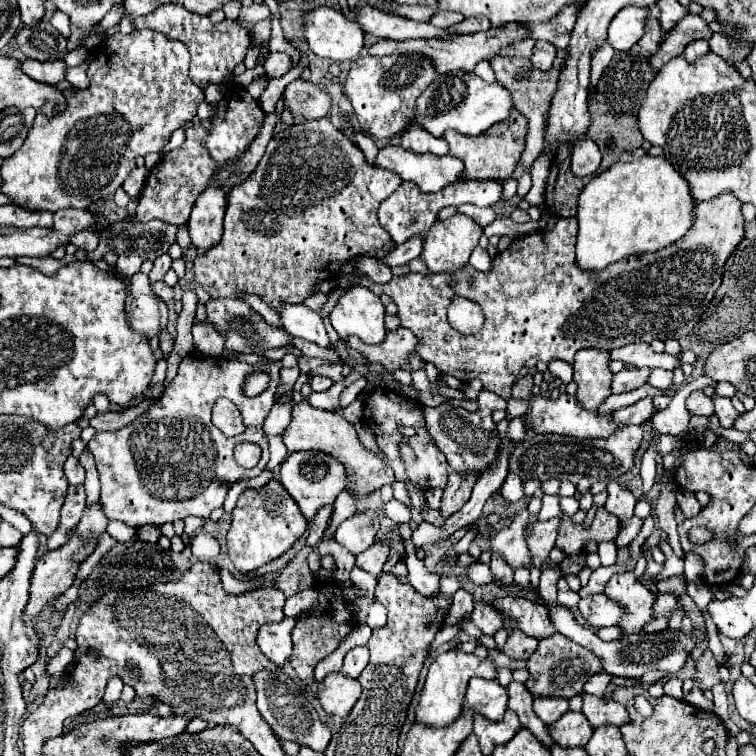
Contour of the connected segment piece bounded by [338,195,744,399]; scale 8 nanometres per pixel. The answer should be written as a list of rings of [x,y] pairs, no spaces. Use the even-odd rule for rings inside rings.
[[[732,195],[696,203],[696,219],[680,241],[664,251],[632,255],[630,259],[612,263],[600,273],[584,273],[574,265],[576,219],[558,219],[556,227],[544,231],[544,235],[540,231],[514,239],[510,247],[494,259],[492,273],[480,273],[468,265],[468,269],[456,273],[456,277],[408,273],[404,277],[392,277],[384,285],[348,273],[338,279],[338,285],[362,285],[376,295],[390,295],[398,305],[402,327],[410,329],[420,339],[416,353],[424,361],[434,363],[440,373],[454,375],[464,383],[478,377],[484,389],[504,399],[510,397],[512,383],[526,375],[538,361],[548,363],[552,359],[564,359],[572,363],[578,349],[612,351],[636,341],[676,339],[682,349],[700,355],[700,363],[694,363],[692,371],[692,377],[698,377],[706,359],[704,343],[700,341],[704,309],[708,309],[708,301],[712,301],[722,285],[728,253],[732,253],[732,247],[744,237],[740,207],[742,203]],[[450,279],[454,279],[456,285],[450,285]],[[454,293],[482,307],[484,325],[476,335],[458,337],[458,331],[448,323],[446,311]],[[676,293],[706,295],[704,301],[702,297],[698,301],[698,295],[692,295],[692,299],[688,297],[686,305],[690,311],[676,311]]]

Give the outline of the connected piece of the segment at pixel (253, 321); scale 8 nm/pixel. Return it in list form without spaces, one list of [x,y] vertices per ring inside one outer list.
[[[226,297],[226,299],[210,299],[210,313],[206,317],[206,323],[210,323],[210,325],[216,327],[216,331],[226,339],[226,349],[230,349],[230,351],[264,355],[268,349],[294,347],[292,337],[284,329],[266,323],[242,299],[232,299],[232,297]]]

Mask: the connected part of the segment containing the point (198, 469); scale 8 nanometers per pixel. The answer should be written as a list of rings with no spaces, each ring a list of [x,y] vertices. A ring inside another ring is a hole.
[[[186,355],[180,363],[178,375],[148,413],[118,431],[100,431],[90,439],[88,451],[94,455],[100,475],[100,505],[104,515],[138,529],[144,525],[160,527],[190,515],[208,517],[214,509],[222,507],[232,483],[258,477],[268,463],[268,441],[264,439],[262,423],[274,405],[280,369],[282,365],[254,367],[222,357],[210,359]],[[252,373],[268,373],[270,385],[260,395],[246,397],[242,395],[242,383]],[[222,395],[234,401],[242,413],[246,433],[226,437],[216,425],[212,425],[212,407]],[[244,441],[262,447],[262,459],[254,469],[244,469],[234,461],[234,445]]]

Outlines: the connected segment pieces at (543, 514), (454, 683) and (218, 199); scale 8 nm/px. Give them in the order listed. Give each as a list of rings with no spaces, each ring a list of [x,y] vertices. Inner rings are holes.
[[[544,495],[542,499],[542,509],[536,513],[538,521],[548,521],[552,517],[560,515],[560,495]]]
[[[462,651],[440,653],[428,669],[426,683],[424,683],[424,689],[422,689],[422,695],[420,695],[420,703],[416,707],[416,723],[430,725],[430,727],[436,727],[436,729],[452,725],[456,721],[456,717],[460,715],[464,693],[466,693],[468,681],[472,677],[494,679],[496,677],[494,663],[490,659],[480,661],[476,655],[468,655],[468,653],[462,653]]]
[[[210,185],[196,201],[192,215],[188,219],[192,247],[208,251],[222,239],[222,219],[224,219],[226,193]]]

